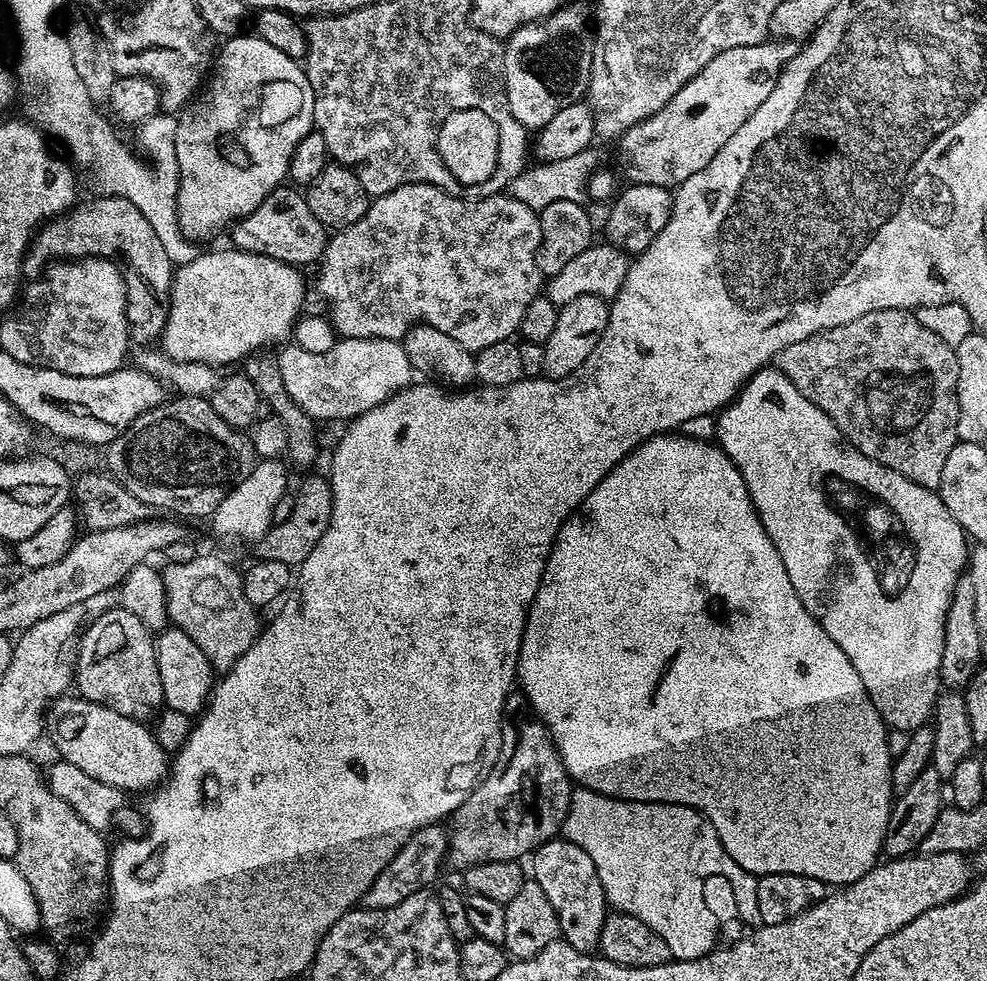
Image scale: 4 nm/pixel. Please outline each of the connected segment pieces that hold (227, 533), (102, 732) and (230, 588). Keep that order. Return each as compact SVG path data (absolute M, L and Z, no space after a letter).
M261 459L252 472L242 478L242 482L238 482L238 486L230 490L226 498L222 498L222 502L210 517L213 530L228 540L261 540L273 525L274 506L278 498L282 498L289 491L288 470L290 471L289 465L283 459Z
M65 694L53 700L48 710L46 736L49 741L52 739L53 746L60 751L59 759L63 763L78 766L82 774L90 774L90 778L109 784L111 788L121 789L125 793L140 792L143 788L152 790L164 783L170 771L170 756L147 723L132 720L104 704L95 704L94 701L85 700L76 694Z
M197 554L190 562L168 564L165 569L162 575L171 623L186 634L190 634L190 638L194 638L194 642L202 646L202 654L206 654L206 658L217 673L229 672L238 662L238 658L242 658L242 654L246 654L246 650L254 646L262 631L261 613L253 604L246 602L244 597L243 575L239 571L235 572L222 557L204 556L204 554Z

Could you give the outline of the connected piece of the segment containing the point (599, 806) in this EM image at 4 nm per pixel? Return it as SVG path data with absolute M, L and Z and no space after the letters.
M577 787L572 794L570 810L564 820L563 839L582 846L602 878L602 890L609 905L615 911L625 912L638 922L646 922L666 946L670 946L673 957L677 960L697 960L717 947L716 916L708 909L704 901L704 883L711 876L721 876L732 887L736 898L736 908L748 926L760 924L758 914L757 877L751 872L744 872L734 858L724 849L720 835L712 823L695 808L684 804L643 804L637 800L615 800L612 796L603 796L600 792L591 792L589 788Z

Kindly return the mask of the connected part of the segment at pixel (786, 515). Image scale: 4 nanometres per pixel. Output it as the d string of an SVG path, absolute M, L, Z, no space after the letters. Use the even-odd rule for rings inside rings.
M765 366L748 379L736 399L719 413L714 436L719 447L724 449L724 453L735 462L736 469L742 474L762 526L766 530L766 534L770 534L770 538L786 566L786 574L790 574L790 582L794 582L794 590L798 594L802 606L806 606L809 614L815 620L820 621L822 630L826 630L826 634L830 634L830 638L834 638L834 642L838 642L838 646L842 646L846 658L850 658L850 662L854 662L854 670L858 670L858 678L862 678L862 686L866 686L869 698L880 711L881 720L885 725L906 733L925 727L933 715L936 697L942 691L940 667L942 666L944 623L947 620L947 612L950 610L955 584L960 576L965 575L970 555L970 540L964 527L956 521L954 514L950 514L950 510L946 510L942 498L933 489L924 488L921 484L914 483L910 478L866 458L866 454L853 448L841 436L832 419L821 408L814 406L814 402L806 399L796 389L794 382L790 382L790 378L786 378L781 372L776 371L775 367ZM856 504L865 504L873 512L873 516L868 521L844 520L844 516L850 515L855 510ZM844 536L848 539L848 560L852 564L844 564Z

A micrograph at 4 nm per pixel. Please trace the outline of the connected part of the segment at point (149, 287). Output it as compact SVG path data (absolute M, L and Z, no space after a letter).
M97 195L97 200L77 203L67 212L53 216L33 235L28 251L24 253L24 268L43 270L57 258L79 258L82 256L102 256L114 258L114 263L124 273L124 285L128 291L128 331L131 339L140 346L148 346L151 340L159 341L164 334L164 327L168 321L168 301L172 290L174 265L172 259L166 255L166 246L158 242L158 234L154 234L154 226L146 222L146 214L121 196Z

